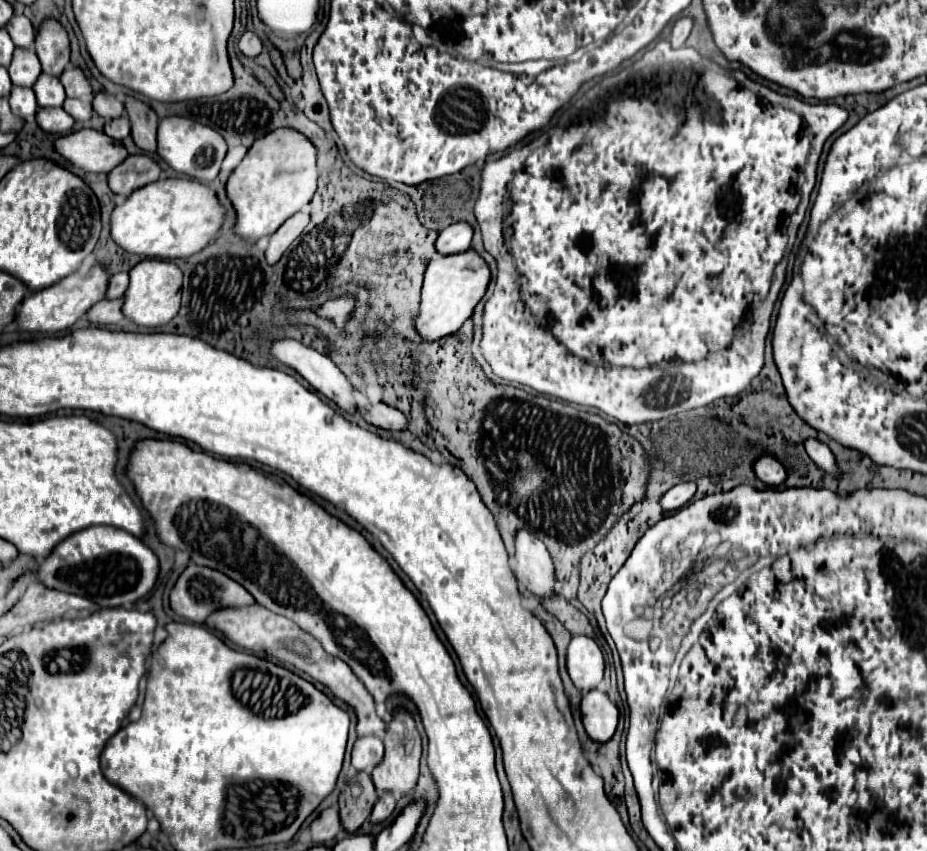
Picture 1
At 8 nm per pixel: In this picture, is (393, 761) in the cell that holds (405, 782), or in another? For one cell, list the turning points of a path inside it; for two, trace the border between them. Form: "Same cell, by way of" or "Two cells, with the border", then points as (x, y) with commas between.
Same cell, by way of (394, 773)

